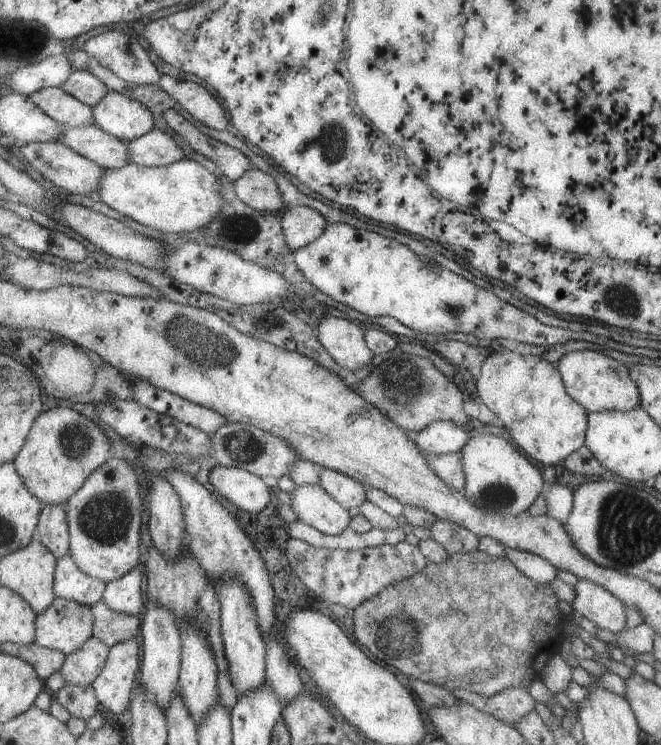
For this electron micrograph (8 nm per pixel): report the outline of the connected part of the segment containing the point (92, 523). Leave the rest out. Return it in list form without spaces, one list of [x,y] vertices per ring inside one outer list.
[[[111,458],[67,503],[70,553],[87,575],[109,584],[130,574],[141,560],[142,473],[126,459]]]

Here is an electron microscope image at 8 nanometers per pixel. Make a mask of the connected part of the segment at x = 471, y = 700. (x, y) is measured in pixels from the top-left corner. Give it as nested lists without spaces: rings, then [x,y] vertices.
[[[509,687],[490,697],[457,688],[448,689],[453,690],[456,698],[463,703],[467,703],[475,707],[476,710],[492,715],[496,720],[509,725],[524,718],[527,714],[535,712],[535,700],[525,689]]]

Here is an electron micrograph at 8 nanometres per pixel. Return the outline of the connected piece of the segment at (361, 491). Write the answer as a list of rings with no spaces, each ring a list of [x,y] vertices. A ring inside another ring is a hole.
[[[323,468],[320,486],[347,509],[361,507],[366,502],[367,490],[363,484],[337,470]]]

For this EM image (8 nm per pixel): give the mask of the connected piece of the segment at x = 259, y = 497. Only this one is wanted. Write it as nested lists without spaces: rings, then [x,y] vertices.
[[[216,467],[210,482],[222,496],[247,512],[265,510],[273,498],[263,478],[240,467]]]

